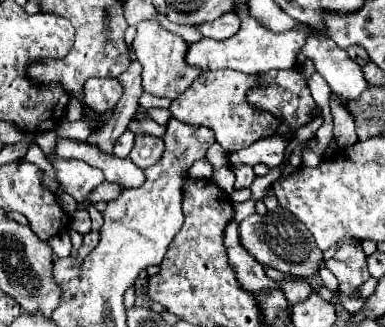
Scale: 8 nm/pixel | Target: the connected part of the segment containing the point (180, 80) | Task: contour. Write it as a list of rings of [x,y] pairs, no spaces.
[[[146,20],[146,22],[138,24],[138,34],[136,34],[132,46],[134,46],[138,62],[142,64],[142,88],[144,88],[144,92],[148,92],[152,96],[174,100],[186,88],[190,88],[190,84],[200,74],[200,68],[188,66],[186,60],[184,60],[188,44],[180,36],[170,34],[168,30],[164,30],[154,20]]]

